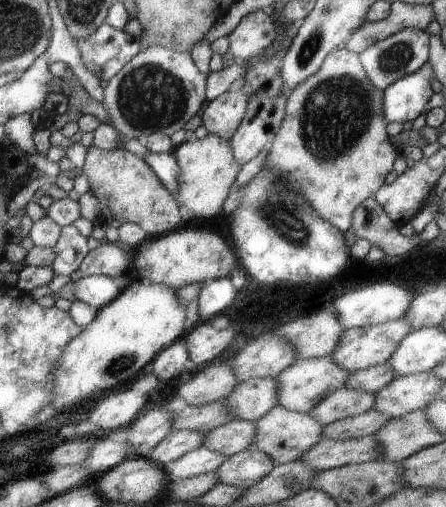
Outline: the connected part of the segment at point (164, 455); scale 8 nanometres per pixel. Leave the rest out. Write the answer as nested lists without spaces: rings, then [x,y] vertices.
[[[173,430],[159,445],[149,450],[144,458],[165,466],[184,457],[189,451],[203,446],[207,433],[201,431]]]

